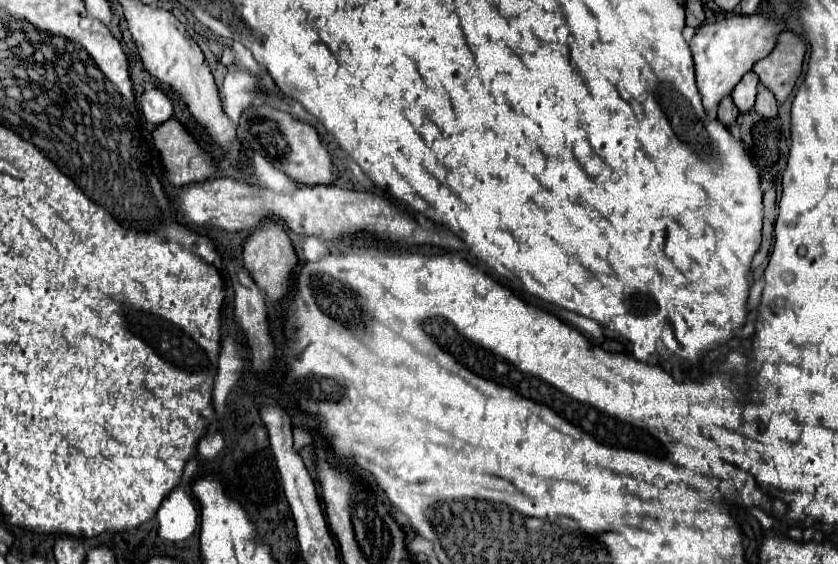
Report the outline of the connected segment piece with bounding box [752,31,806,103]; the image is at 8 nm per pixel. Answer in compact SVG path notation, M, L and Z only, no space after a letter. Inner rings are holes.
M784 31L778 35L774 51L754 65L752 71L758 75L760 85L770 89L778 103L784 103L786 97L790 95L796 77L802 69L804 53L806 53L804 41L798 35Z

